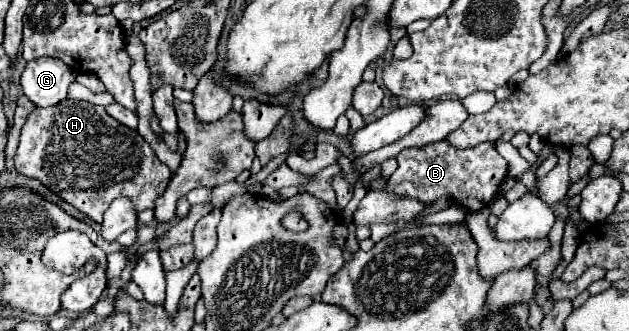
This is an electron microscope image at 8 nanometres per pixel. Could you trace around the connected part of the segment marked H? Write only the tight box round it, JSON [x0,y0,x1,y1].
[16,98,172,224]

